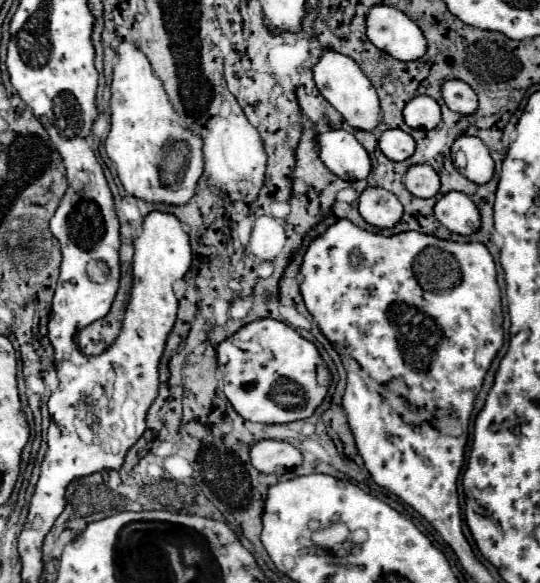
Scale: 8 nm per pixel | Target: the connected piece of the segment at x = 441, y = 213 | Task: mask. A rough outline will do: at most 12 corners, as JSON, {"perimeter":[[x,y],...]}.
{"perimeter":[[450,190],[434,216],[464,236],[480,226],[480,212],[464,192]]}

